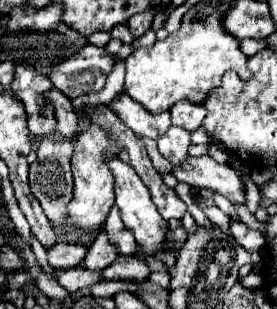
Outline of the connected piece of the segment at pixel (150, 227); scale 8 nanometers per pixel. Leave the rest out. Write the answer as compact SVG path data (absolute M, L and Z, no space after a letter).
M107 156L105 164L109 166L109 170L113 172L113 178L115 178L115 204L121 210L123 222L127 224L127 228L133 230L137 244L141 246L143 254L151 256L155 250L163 248L163 240L165 240L165 234L167 234L167 222L159 216L155 204L151 202L147 186L141 182L137 172L129 164L121 162L117 156Z

